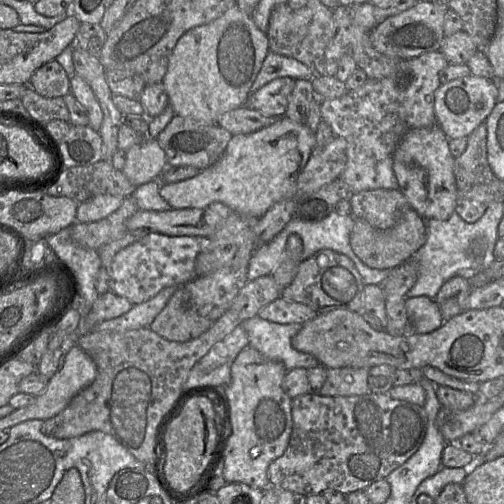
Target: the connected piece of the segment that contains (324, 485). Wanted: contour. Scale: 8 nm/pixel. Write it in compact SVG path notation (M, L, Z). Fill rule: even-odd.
M307 393L292 399L292 432L285 452L272 461L267 475L271 487L288 490L305 497L327 489L345 495L363 490L377 480L385 479L407 461L424 440L428 417L423 406L392 398L387 393L349 396L322 396Z

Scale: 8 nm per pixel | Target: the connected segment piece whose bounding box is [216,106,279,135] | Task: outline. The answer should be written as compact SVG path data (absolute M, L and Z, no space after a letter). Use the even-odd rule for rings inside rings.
M241 106L222 114L216 125L235 134L249 134L272 125L279 117L265 116L257 110Z

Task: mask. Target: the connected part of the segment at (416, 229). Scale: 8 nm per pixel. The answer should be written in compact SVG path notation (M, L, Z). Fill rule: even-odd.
M413 208L407 209L401 219L388 229L378 229L365 220L355 219L355 224L350 233L351 248L369 267L377 269L395 268L412 259L425 243L427 238L425 221Z

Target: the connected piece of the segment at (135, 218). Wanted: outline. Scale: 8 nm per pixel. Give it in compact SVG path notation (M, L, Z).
M185 208L171 209L167 211L138 210L127 220L127 229L125 235L115 241L112 241L98 251L101 259L96 290L99 295L110 291L111 267L115 255L123 248L136 242L150 233L160 233L168 236L202 236L211 237L220 223L220 216L210 208Z

